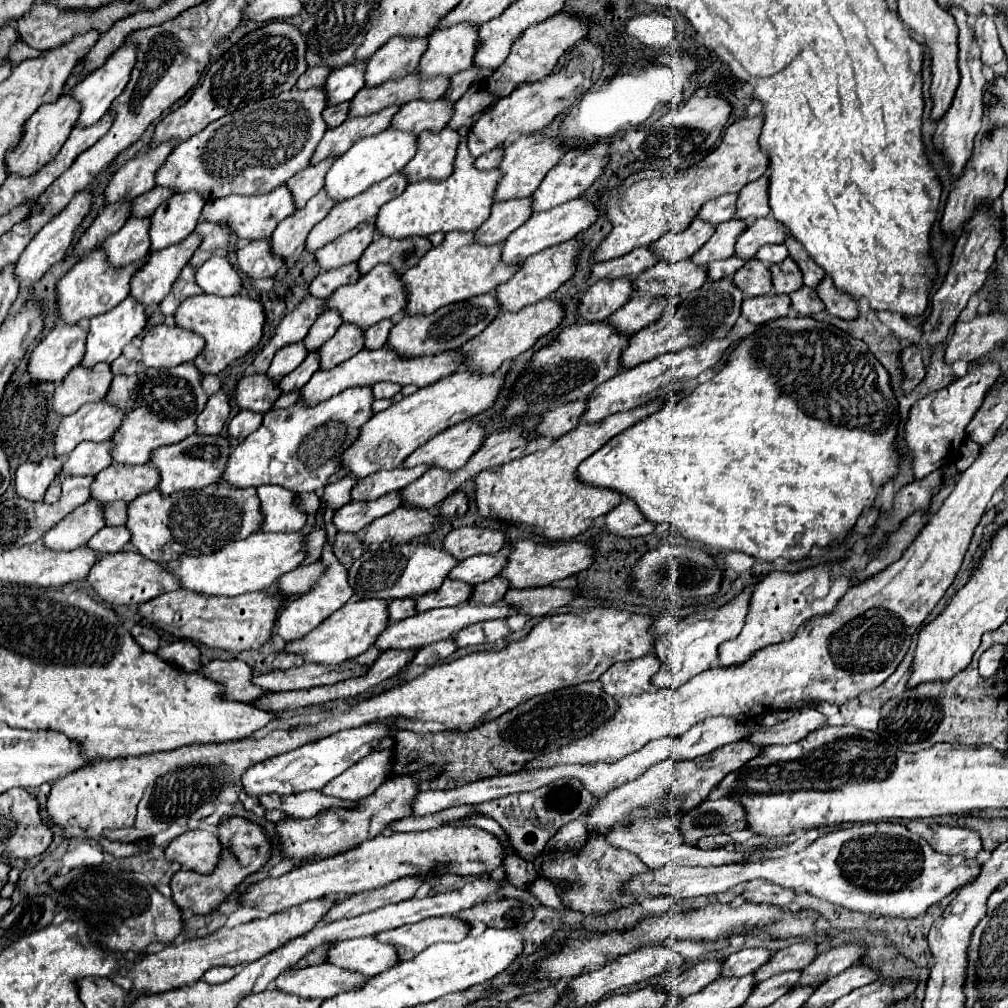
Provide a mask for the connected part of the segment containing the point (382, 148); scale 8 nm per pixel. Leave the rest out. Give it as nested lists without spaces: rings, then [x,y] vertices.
[[[388,128],[376,136],[368,136],[366,140],[356,142],[348,152],[344,152],[340,158],[334,160],[332,168],[328,170],[328,174],[324,178],[324,190],[326,190],[328,198],[334,202],[350,200],[350,198],[366,192],[376,182],[400,172],[412,160],[414,152],[416,152],[416,136],[414,134]]]

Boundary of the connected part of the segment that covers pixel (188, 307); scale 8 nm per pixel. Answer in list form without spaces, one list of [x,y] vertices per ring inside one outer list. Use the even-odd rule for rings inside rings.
[[[198,294],[194,298],[186,298],[178,306],[174,320],[176,320],[176,326],[196,332],[198,336],[206,340],[204,350],[194,360],[196,368],[202,374],[218,374],[232,360],[242,358],[246,352],[250,352],[260,342],[262,326],[264,326],[264,308],[260,302],[252,300],[250,296],[218,298],[212,294]]]

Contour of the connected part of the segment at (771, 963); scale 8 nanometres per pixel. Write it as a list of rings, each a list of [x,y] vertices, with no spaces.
[[[794,944],[794,946],[788,946],[784,950],[778,950],[766,964],[762,964],[756,972],[754,972],[754,982],[762,982],[762,980],[768,980],[776,974],[782,974],[782,972],[790,972],[790,970],[802,970],[806,964],[810,964],[816,956],[816,946],[814,944]]]

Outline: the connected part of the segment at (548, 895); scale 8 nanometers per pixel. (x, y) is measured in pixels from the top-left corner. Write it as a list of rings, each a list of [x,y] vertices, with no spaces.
[[[540,877],[535,880],[531,885],[531,891],[536,898],[544,905],[550,906],[558,912],[562,912],[564,906],[556,895],[557,891],[553,884],[547,878]]]

